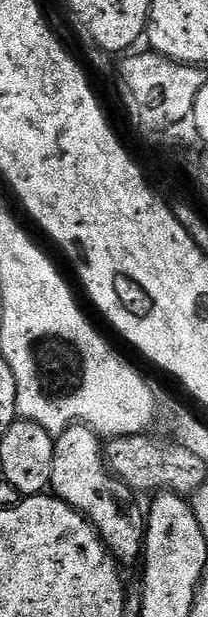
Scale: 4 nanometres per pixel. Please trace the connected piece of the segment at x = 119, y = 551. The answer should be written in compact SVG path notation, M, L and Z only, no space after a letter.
M67 427L55 439L51 486L56 499L63 499L72 509L81 512L99 534L112 557L126 565L143 554L145 515L135 504L136 496L130 487L109 472L103 457L104 444L89 427Z

